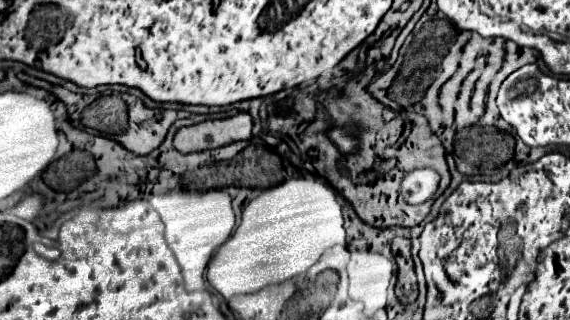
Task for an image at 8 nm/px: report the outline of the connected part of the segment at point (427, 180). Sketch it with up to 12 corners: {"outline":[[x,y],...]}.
{"outline":[[434,169],[404,173],[400,191],[406,203],[424,203],[438,189]]}

